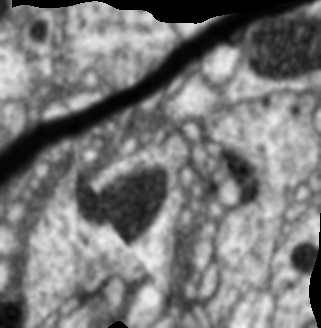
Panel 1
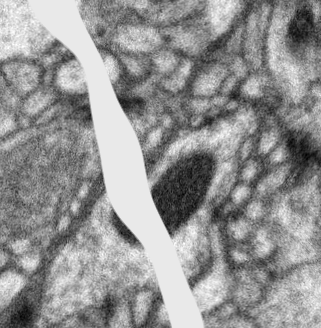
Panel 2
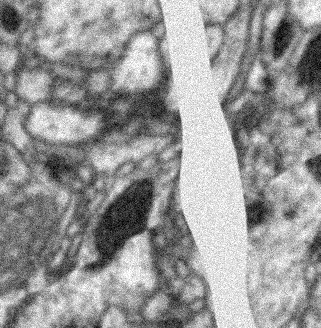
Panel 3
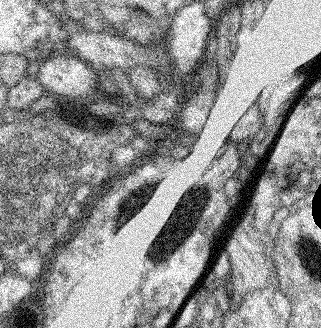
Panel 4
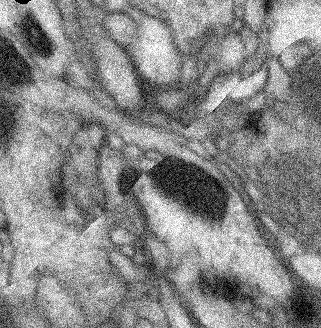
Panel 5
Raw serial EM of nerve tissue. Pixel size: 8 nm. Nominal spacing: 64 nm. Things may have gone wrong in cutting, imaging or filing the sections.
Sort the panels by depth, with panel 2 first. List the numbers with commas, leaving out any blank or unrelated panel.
2, 4, 1, 5, 3

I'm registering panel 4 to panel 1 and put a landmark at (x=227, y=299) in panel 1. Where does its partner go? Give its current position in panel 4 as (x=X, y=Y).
(x=241, y=289)

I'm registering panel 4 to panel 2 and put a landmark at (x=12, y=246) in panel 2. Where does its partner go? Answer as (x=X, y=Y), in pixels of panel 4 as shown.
(x=9, y=252)

